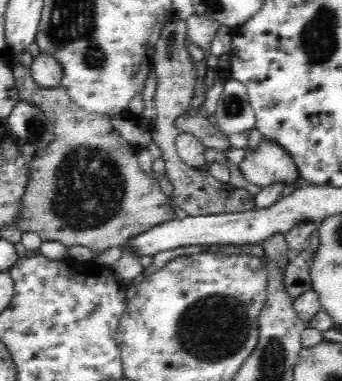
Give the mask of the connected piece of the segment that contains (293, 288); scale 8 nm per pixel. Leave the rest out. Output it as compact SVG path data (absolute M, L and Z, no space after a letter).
M314 230L310 235L308 246L296 257L293 255L291 263L287 265L282 277L284 292L288 293L290 300L300 297L303 293L310 290L310 274L308 274L308 263L311 256L318 250L319 238L318 230Z

